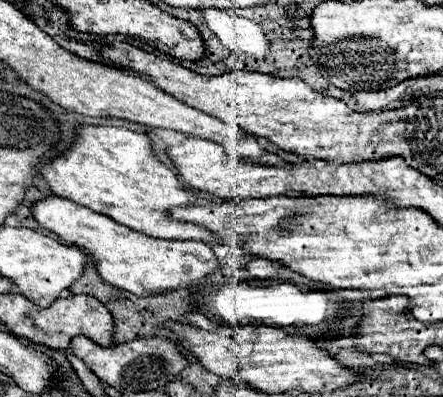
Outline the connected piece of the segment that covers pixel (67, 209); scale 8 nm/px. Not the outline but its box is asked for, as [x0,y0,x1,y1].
[31,195,219,297]

